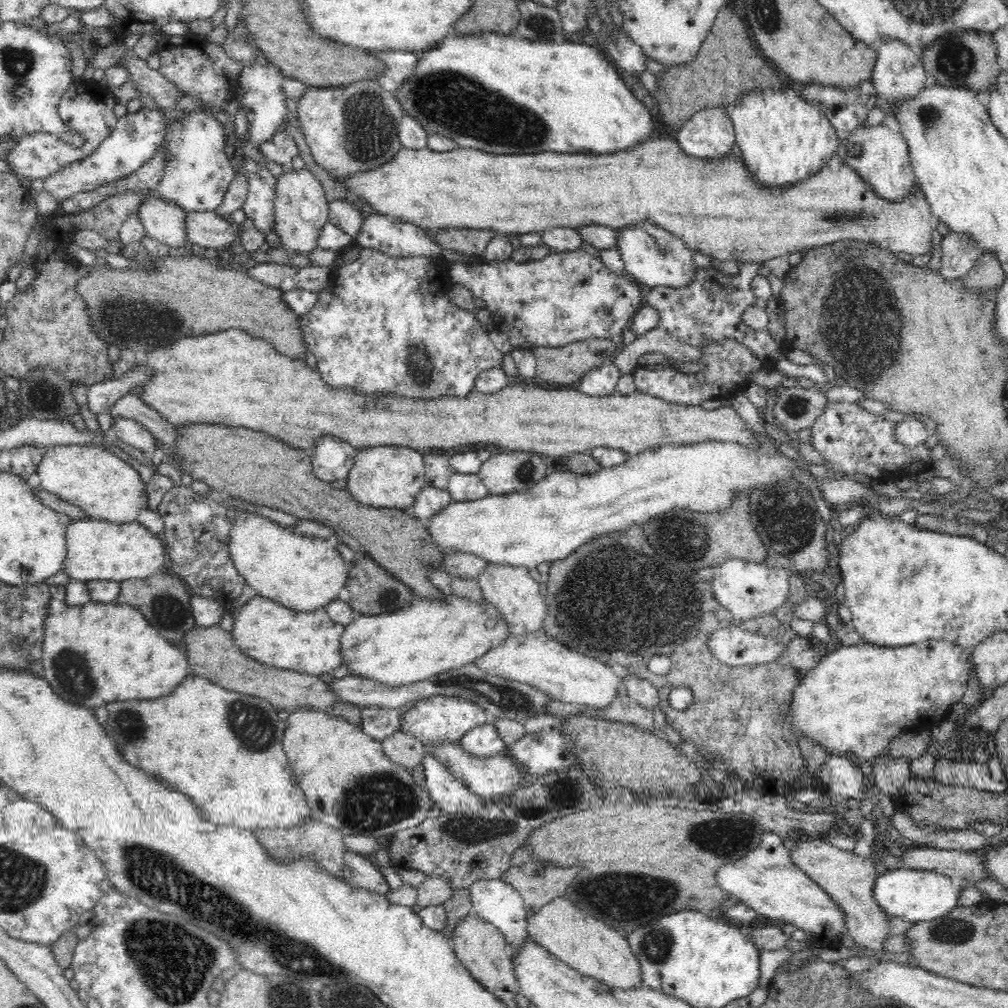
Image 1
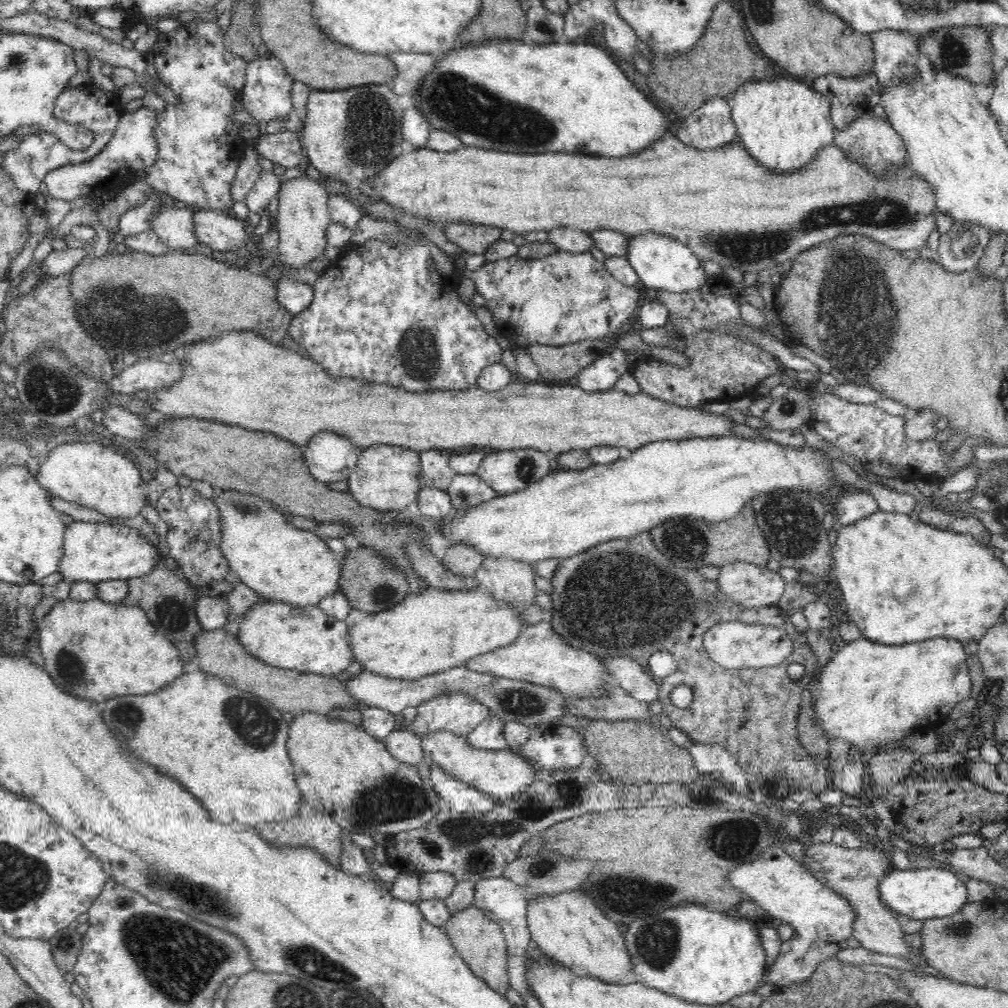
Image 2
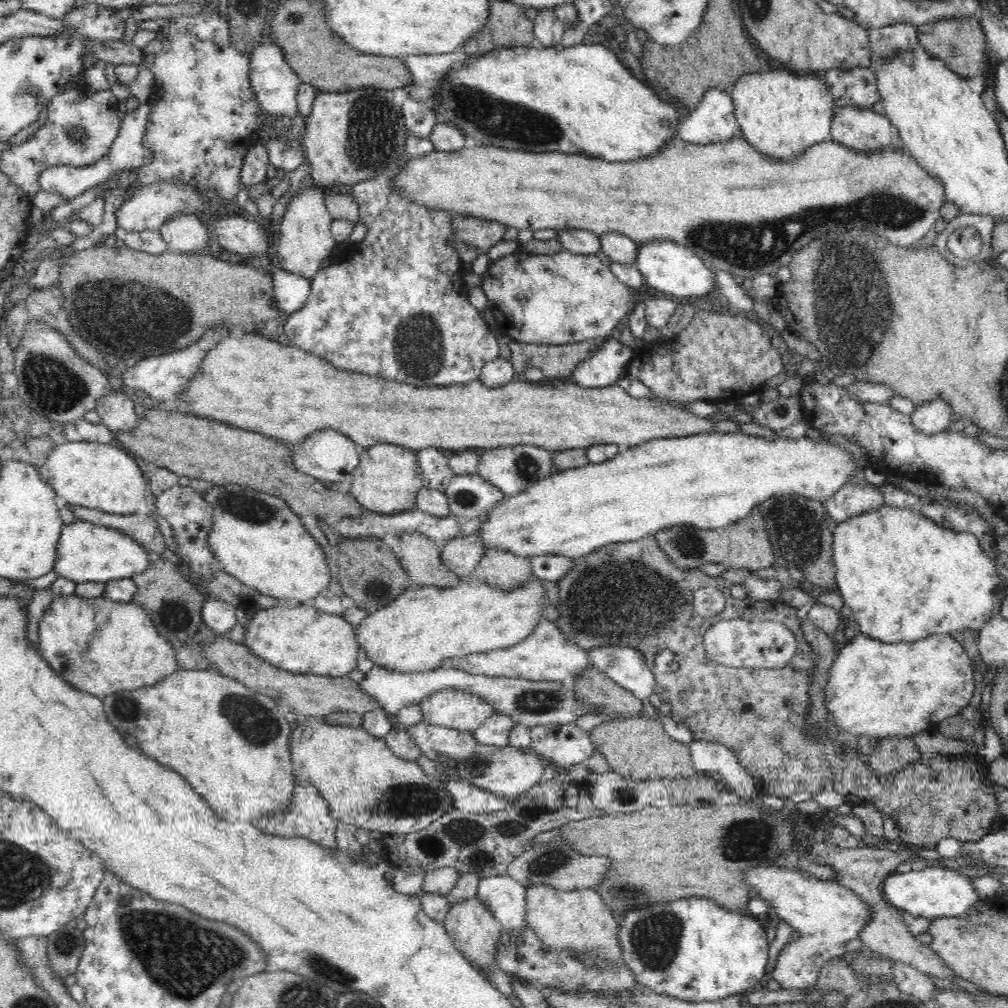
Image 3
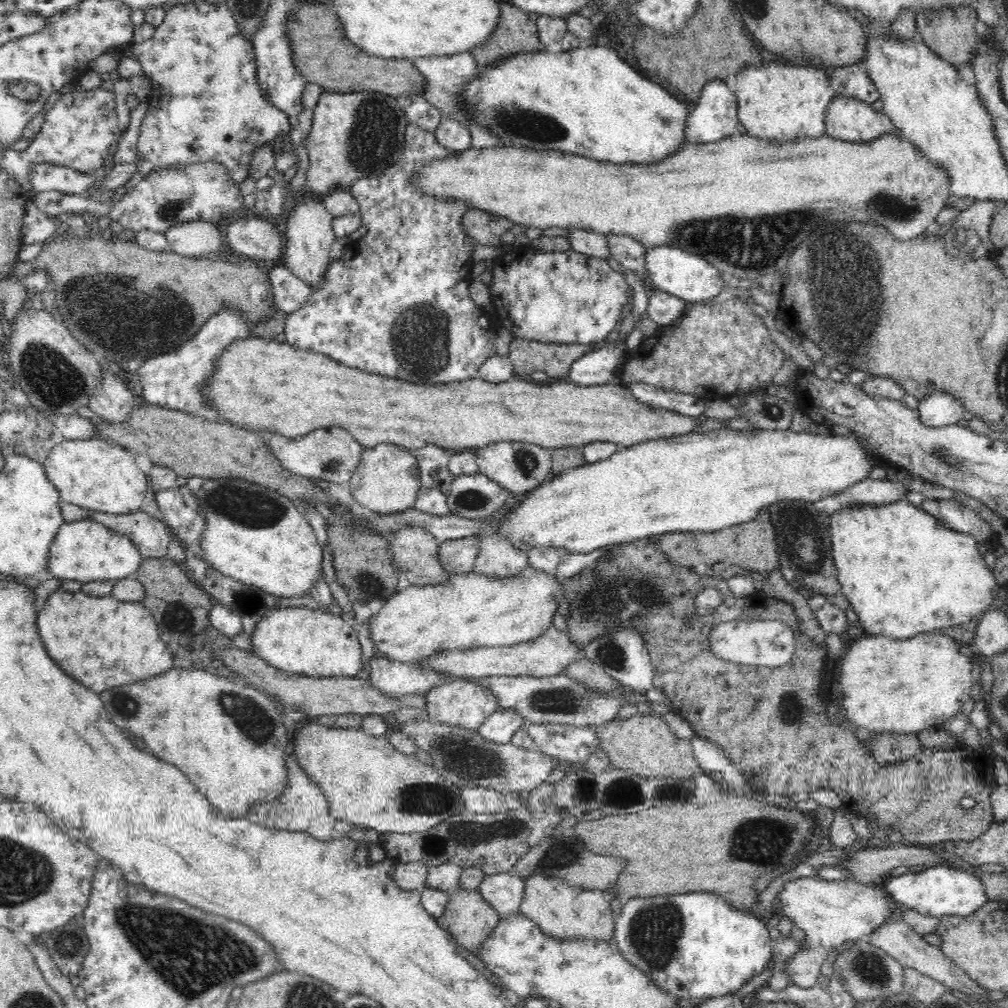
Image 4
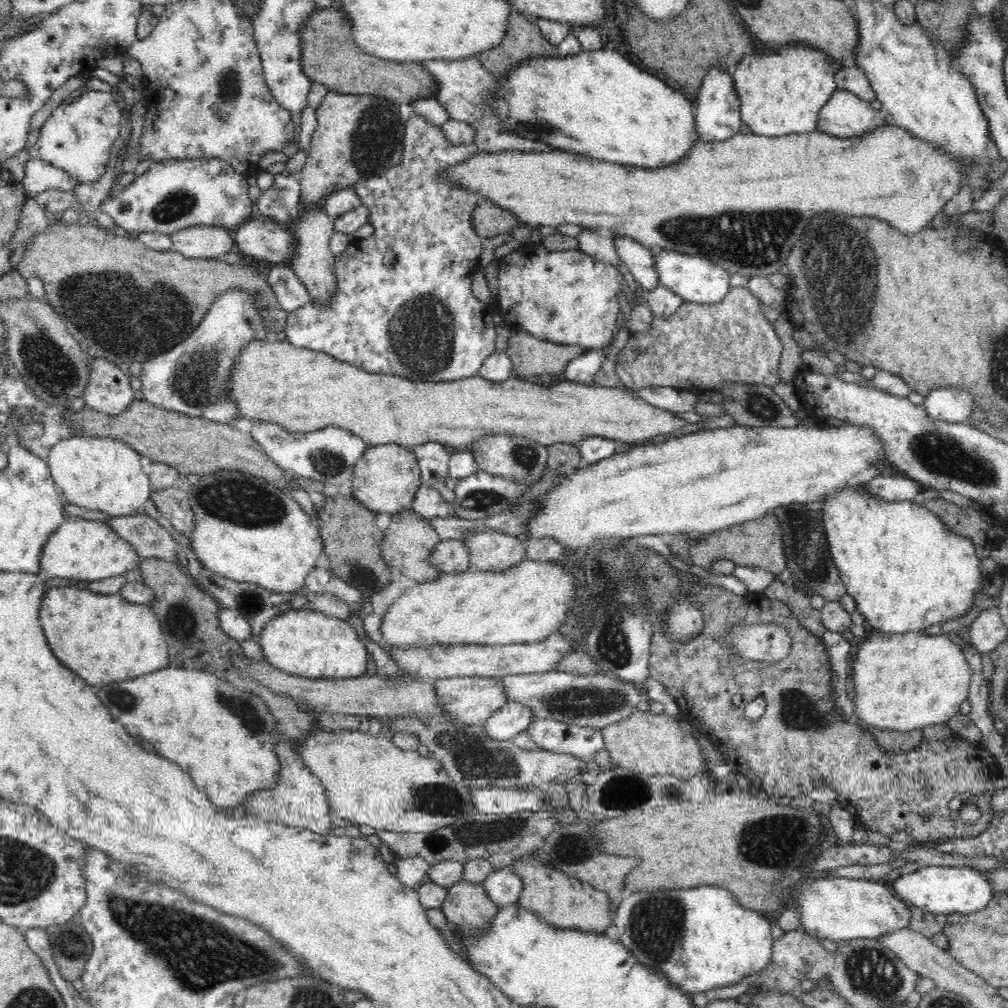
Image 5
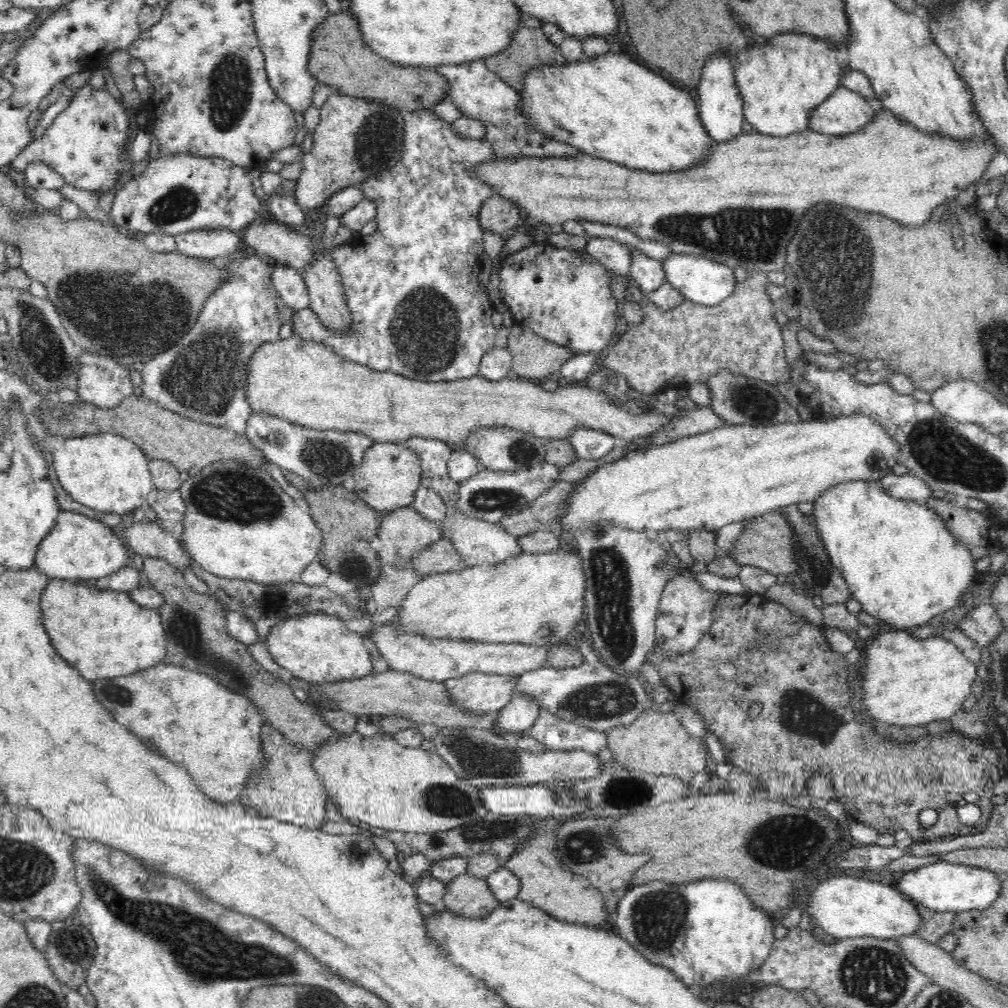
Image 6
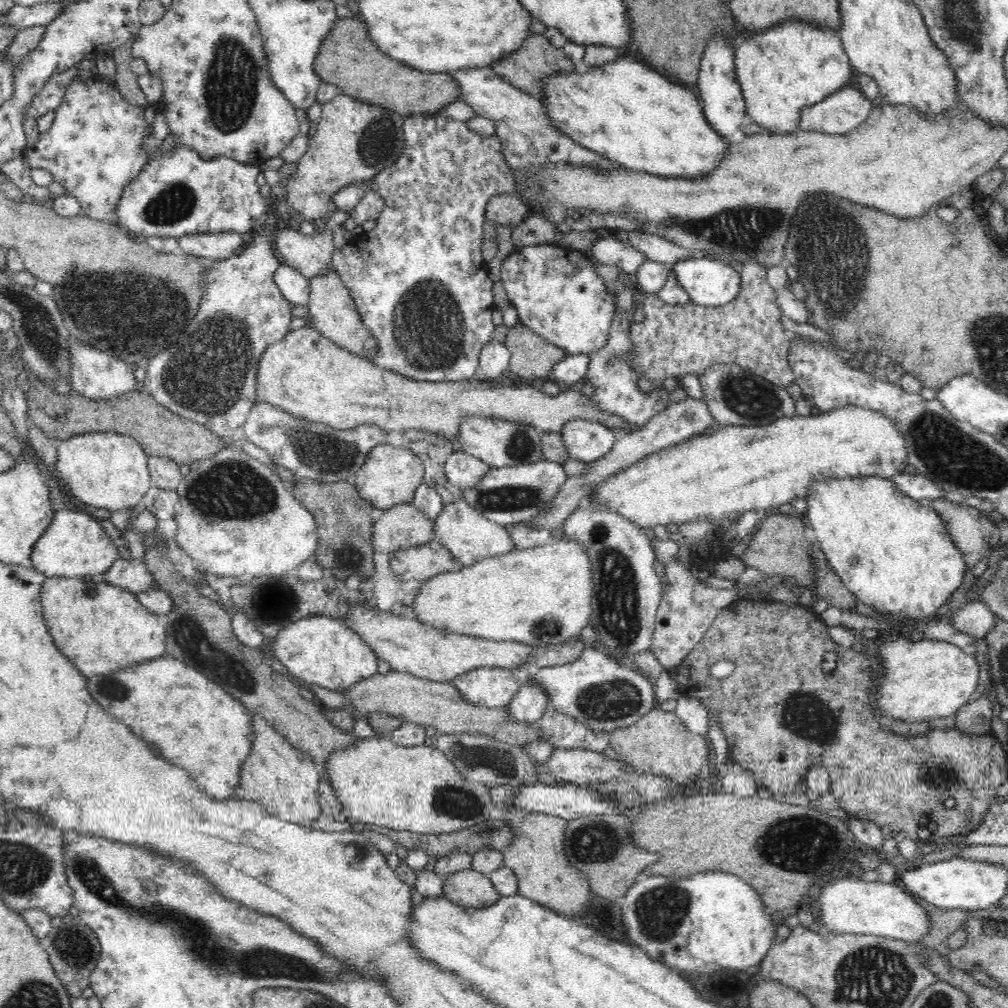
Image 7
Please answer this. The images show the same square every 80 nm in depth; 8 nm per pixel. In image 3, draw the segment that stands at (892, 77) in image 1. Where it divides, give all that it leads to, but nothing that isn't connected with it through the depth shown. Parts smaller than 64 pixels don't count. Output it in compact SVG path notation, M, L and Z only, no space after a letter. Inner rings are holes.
M909 22L866 29L869 32L869 43L872 45L871 53L878 57L885 57L896 50L910 50L919 43L917 28Z

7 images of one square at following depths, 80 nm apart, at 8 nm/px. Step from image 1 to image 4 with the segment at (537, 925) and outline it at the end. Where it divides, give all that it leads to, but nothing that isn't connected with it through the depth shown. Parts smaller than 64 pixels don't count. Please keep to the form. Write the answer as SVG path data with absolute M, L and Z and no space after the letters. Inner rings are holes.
M530 874L526 876L524 898L520 906L526 917L536 922L545 934L558 940L590 938L611 940L615 932L615 920L604 892L569 884L558 876Z

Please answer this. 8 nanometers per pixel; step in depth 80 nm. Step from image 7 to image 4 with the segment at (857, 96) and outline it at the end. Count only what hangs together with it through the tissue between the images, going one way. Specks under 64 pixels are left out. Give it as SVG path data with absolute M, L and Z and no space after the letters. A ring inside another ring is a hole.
M835 95L826 106L823 124L825 124L827 135L848 142L871 141L882 133L897 131L891 118L883 110L874 110L871 104L862 101L862 99L854 98L852 95Z

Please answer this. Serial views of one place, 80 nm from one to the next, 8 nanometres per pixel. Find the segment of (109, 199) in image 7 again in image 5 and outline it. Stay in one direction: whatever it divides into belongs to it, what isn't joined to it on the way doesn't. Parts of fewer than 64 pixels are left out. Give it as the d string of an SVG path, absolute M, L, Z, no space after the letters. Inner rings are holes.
M87 89L75 101L61 103L43 124L37 142L18 152L14 158L2 162L2 166L10 171L18 182L22 182L27 162L42 159L63 170L78 182L78 185L95 185L106 174L108 154L120 138L120 110L111 93Z

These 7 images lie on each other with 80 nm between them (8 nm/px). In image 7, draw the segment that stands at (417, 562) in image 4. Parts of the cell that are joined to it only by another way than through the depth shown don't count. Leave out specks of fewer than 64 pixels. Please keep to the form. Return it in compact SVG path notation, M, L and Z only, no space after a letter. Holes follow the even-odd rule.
M410 503L394 505L376 513L373 526L373 550L391 555L398 549L434 541L434 522Z

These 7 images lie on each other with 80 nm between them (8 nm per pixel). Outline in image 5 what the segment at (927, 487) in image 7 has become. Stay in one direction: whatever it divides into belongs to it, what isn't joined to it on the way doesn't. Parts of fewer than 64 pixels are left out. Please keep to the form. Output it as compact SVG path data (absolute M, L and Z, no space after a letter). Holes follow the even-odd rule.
M878 475L876 478L872 478L870 482L864 483L864 486L873 495L878 495L878 497L889 501L914 501L914 498L919 498L923 491L922 485L917 480L894 475Z

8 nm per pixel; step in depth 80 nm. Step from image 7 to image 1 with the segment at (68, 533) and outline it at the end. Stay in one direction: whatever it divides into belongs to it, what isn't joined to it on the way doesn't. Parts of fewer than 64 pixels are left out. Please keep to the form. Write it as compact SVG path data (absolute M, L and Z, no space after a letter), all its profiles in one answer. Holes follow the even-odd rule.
M100 519L73 520L67 526L67 554L63 572L69 580L128 581L148 578L164 569L166 551L161 540L152 531L136 521L114 523Z

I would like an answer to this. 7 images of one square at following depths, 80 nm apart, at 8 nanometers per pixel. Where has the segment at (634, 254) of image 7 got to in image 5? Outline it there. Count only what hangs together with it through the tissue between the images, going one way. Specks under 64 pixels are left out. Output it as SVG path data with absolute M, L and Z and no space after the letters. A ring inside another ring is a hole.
M584 228L577 237L580 241L580 250L589 254L594 260L624 268L624 261L611 236Z

